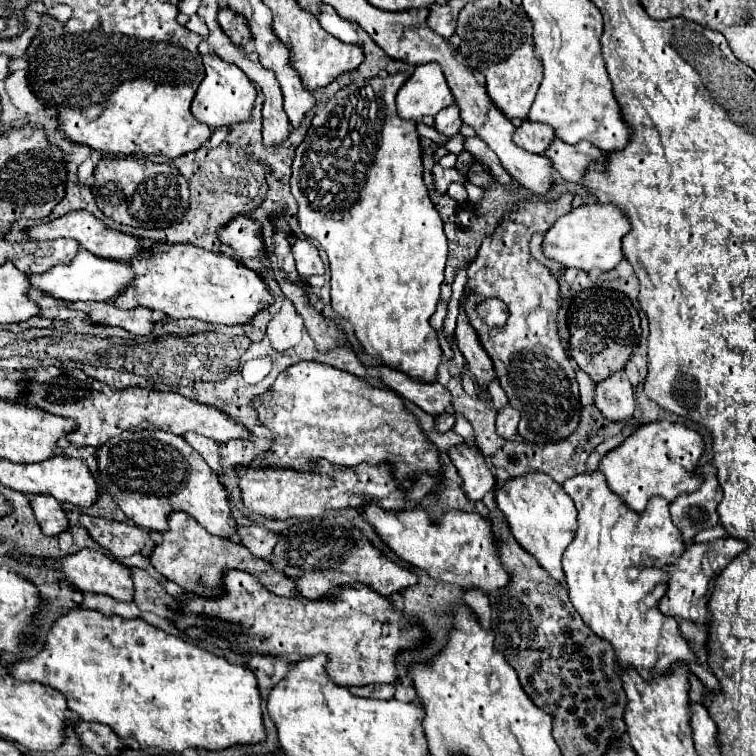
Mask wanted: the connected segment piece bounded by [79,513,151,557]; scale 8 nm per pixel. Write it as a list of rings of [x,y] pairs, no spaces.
[[[81,515],[79,523],[89,531],[89,535],[107,551],[111,551],[115,557],[129,557],[133,553],[141,553],[147,549],[149,543],[149,533],[137,525],[131,523],[121,523],[113,519],[103,519],[103,517],[91,517],[91,515]]]

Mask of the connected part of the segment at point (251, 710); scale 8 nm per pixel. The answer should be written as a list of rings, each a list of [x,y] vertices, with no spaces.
[[[73,607],[69,609],[67,613],[61,613],[47,639],[45,639],[45,645],[41,647],[41,651],[31,657],[31,659],[21,659],[17,663],[11,663],[7,667],[9,675],[15,679],[15,681],[39,681],[43,685],[51,685],[53,689],[61,691],[67,699],[67,707],[75,713],[79,713],[79,717],[83,721],[97,721],[97,723],[103,723],[103,725],[109,725],[119,737],[133,737],[135,741],[139,741],[141,747],[161,747],[165,751],[173,751],[173,753],[181,753],[189,747],[193,749],[211,749],[211,751],[217,751],[217,749],[225,749],[225,747],[231,747],[231,745],[237,745],[237,743],[259,743],[259,741],[265,741],[265,727],[263,727],[263,721],[261,721],[261,709],[259,709],[259,691],[257,691],[257,681],[255,681],[255,675],[253,671],[249,671],[245,665],[233,665],[229,663],[225,657],[217,657],[193,643],[187,643],[175,635],[169,635],[153,625],[149,625],[147,621],[143,619],[123,619],[119,615],[103,615],[101,611],[95,611],[95,609],[85,609],[85,607]]]

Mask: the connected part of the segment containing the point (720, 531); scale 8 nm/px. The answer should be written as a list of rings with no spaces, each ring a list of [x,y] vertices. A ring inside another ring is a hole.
[[[717,523],[717,527],[711,527],[711,529],[707,529],[707,531],[701,531],[701,533],[695,537],[695,541],[715,541],[715,539],[721,539],[721,537],[725,537],[725,529]]]

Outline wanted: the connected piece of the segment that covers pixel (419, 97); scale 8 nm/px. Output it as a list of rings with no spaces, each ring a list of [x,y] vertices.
[[[437,63],[419,65],[397,93],[397,113],[407,121],[419,121],[425,115],[435,117],[451,103],[453,95]]]

